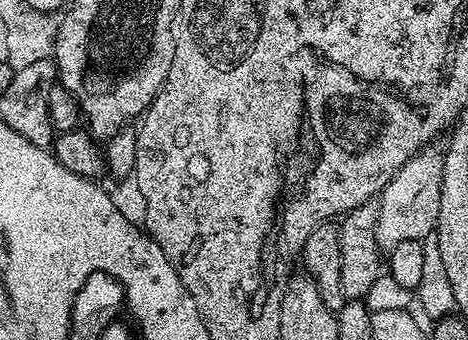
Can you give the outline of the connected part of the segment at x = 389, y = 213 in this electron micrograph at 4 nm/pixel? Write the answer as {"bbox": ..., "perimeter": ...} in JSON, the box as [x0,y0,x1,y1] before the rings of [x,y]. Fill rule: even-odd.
{"bbox":[375,147,445,251],"perimeter":[[[426,147],[403,163],[399,171],[379,194],[379,219],[375,223],[377,247],[388,251],[408,241],[422,242],[429,233],[437,228],[441,188],[445,178],[445,155],[437,147]]]}

